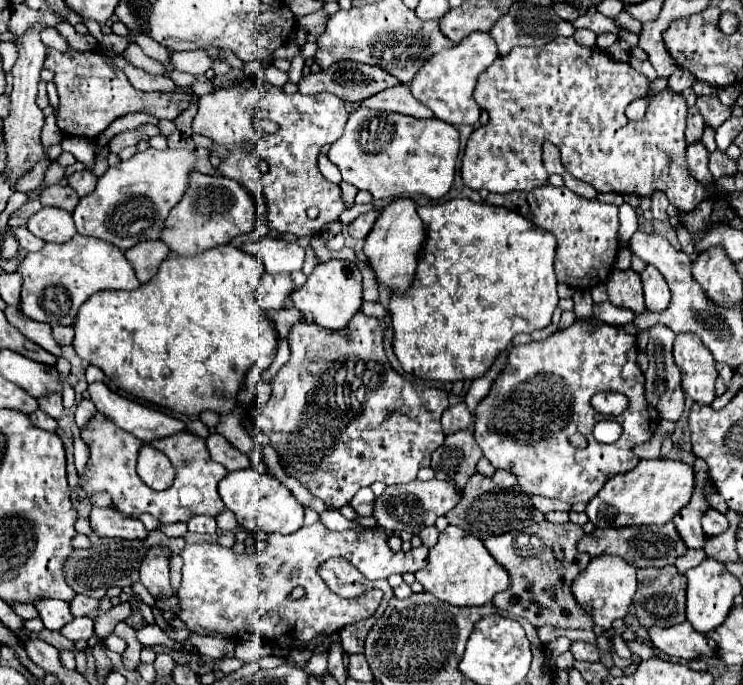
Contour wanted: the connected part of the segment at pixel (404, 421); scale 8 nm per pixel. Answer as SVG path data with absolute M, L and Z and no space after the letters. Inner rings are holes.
M359 311L347 323L347 331L349 337L341 337L337 331L319 329L319 325L307 321L297 323L289 335L291 357L273 377L271 397L257 417L259 429L279 451L285 471L323 499L329 509L347 505L361 487L375 481L385 485L413 481L421 467L429 467L431 453L445 441L441 413L449 407L443 389L421 387L391 367L383 349L383 329L375 317ZM301 429L305 441L291 441Z

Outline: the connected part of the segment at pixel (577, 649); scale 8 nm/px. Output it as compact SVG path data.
M573 641L571 643L571 653L575 661L587 661L587 663L599 663L599 649L597 645L585 643L585 641Z

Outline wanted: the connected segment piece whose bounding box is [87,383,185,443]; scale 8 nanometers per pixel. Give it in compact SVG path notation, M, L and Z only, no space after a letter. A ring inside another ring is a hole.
M91 383L89 385L91 401L95 403L97 411L103 413L107 419L111 419L117 427L123 431L129 431L137 439L149 443L153 439L163 439L169 435L175 435L185 429L185 423L165 415L161 411L143 407L135 401L129 401L113 391L109 391L103 383Z

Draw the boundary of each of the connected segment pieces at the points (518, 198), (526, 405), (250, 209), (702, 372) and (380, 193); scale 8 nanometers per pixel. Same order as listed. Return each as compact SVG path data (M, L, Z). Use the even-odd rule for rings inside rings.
M543 185L533 189L531 193L505 193L505 195L489 195L487 203L501 205L517 211L527 217L537 227L551 231L557 239L557 255L555 255L555 275L559 283L565 283L573 289L593 289L607 281L613 271L615 257L619 251L617 229L619 217L617 207L609 203L599 203L597 199L583 199L569 191L567 187L551 187Z
M595 317L577 319L571 327L561 329L547 337L545 341L531 341L529 345L511 347L507 363L499 377L493 381L489 395L479 403L475 415L475 441L481 447L483 455L497 469L509 469L517 475L519 485L529 495L543 495L561 499L567 503L587 503L599 493L599 489L617 473L625 473L639 463L639 457L633 453L633 447L643 445L651 439L657 429L657 423L651 419L647 401L643 397L643 371L637 365L637 339L623 331L623 327L607 325ZM597 391L617 391L627 395L629 409L625 409L617 421L623 427L619 441L605 445L597 443L593 437L593 427L609 419L609 415L597 413L591 407L591 397ZM573 433L583 433L589 441L585 449L575 449L567 437Z
M191 173L189 189L185 191L179 205L171 209L161 233L161 241L165 241L177 255L203 253L211 247L229 243L241 233L253 231L257 217L265 215L265 207L267 203L263 199L251 197L251 193L247 193L247 189L243 189L243 185L237 185L233 179L221 177L219 173Z
M679 333L673 345L673 357L683 373L683 391L699 405L715 401L715 361L711 351L691 333Z
M357 107L349 117L343 135L331 145L329 159L343 175L343 181L355 185L359 191L369 191L373 199L399 199L399 197L427 197L441 199L453 185L455 161L459 155L459 133L453 125L441 119L415 119L401 113L385 113Z

